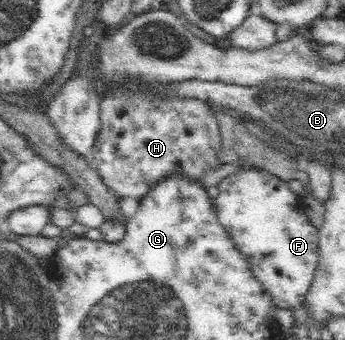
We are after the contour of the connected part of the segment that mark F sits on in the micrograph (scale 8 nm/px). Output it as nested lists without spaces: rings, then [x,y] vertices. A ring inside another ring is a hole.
[[[244,170],[244,173],[238,173],[237,171],[223,179],[219,185],[220,194],[215,200],[216,210],[218,210],[218,217],[220,223],[225,225],[226,230],[232,234],[234,242],[238,245],[238,250],[244,254],[244,257],[250,262],[252,271],[257,277],[262,287],[273,295],[274,304],[280,309],[294,310],[298,308],[302,301],[306,301],[308,292],[312,287],[314,281],[315,271],[318,269],[319,264],[319,230],[308,220],[306,215],[306,206],[302,201],[298,200],[298,197],[287,186],[287,183],[281,181],[278,177],[271,175],[267,170]]]

